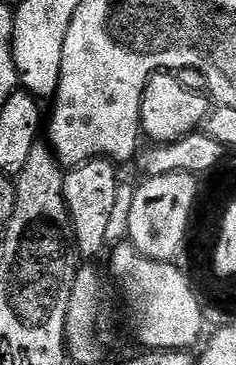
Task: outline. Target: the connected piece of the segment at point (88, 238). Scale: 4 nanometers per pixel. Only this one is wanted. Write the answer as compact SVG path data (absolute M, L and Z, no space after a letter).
M91 159L81 167L71 168L64 176L64 196L68 206L68 216L72 218L74 247L81 260L95 260L92 258L102 254L109 246L106 241L106 228L118 193L116 171L118 171L117 164L110 159Z

